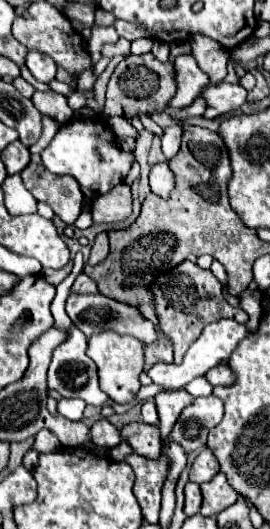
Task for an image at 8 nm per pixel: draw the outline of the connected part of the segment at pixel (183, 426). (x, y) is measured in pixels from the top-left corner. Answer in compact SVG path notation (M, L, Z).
M217 396L207 398L195 398L193 404L189 404L171 434L171 440L181 444L185 452L193 452L207 442L207 434L211 428L215 428L221 422L223 416L223 402Z

